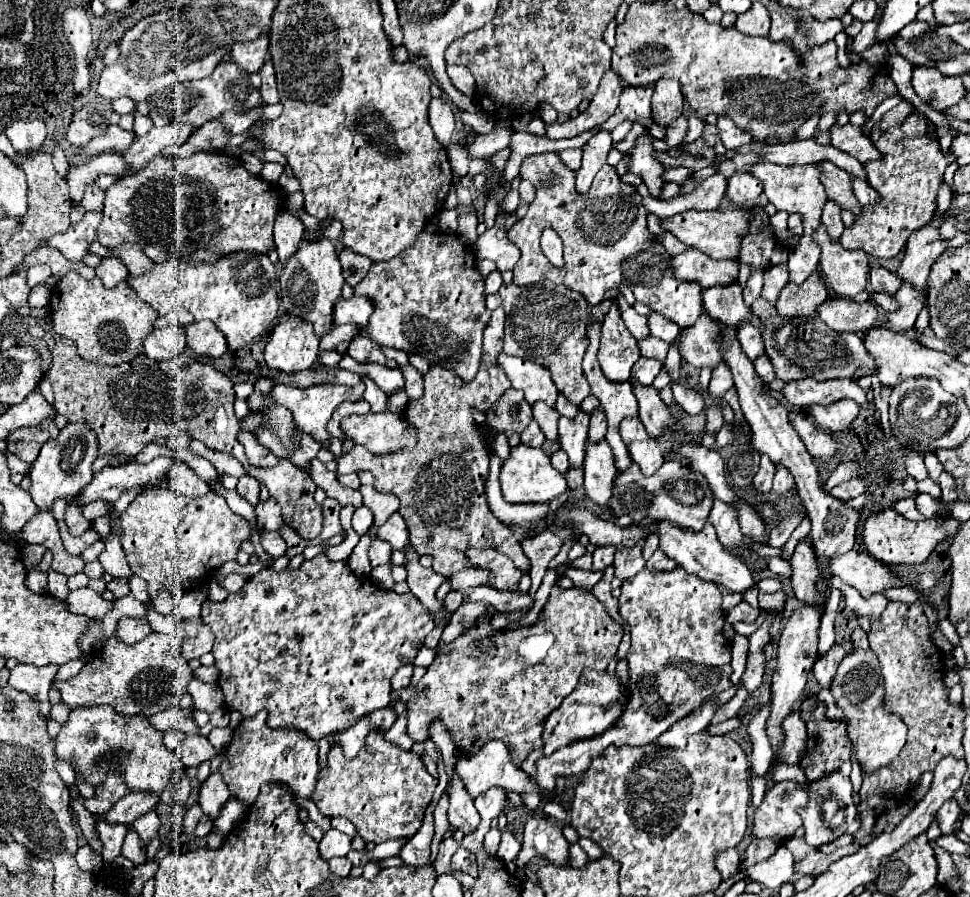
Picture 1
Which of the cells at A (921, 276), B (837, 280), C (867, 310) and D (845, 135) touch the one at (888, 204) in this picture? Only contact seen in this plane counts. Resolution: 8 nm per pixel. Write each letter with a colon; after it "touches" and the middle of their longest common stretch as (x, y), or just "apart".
A: touches (910, 234)
B: touches (853, 249)
C: apart
D: touches (874, 149)

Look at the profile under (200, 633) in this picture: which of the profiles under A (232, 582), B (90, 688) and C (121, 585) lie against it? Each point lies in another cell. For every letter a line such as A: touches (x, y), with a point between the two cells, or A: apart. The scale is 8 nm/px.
A: apart
B: touches (182, 655)
C: apart

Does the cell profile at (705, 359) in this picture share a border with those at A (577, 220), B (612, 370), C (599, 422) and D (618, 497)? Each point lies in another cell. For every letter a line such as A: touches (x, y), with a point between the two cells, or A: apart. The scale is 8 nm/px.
A: touches (694, 322)
B: apart
C: apart
D: apart

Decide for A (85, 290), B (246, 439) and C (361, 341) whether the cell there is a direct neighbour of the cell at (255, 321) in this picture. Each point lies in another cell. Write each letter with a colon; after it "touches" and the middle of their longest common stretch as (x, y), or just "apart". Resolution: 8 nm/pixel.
A: touches (141, 298)
B: apart
C: apart

